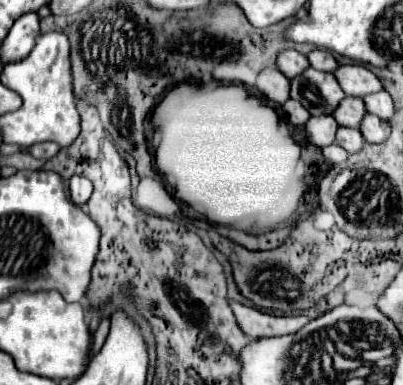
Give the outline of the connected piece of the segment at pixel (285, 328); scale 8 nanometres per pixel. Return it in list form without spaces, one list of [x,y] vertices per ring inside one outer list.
[[[230,301],[230,307],[240,329],[246,333],[248,339],[296,333],[302,325],[308,323],[308,317],[274,317],[260,313],[254,307],[246,307],[238,301]]]

